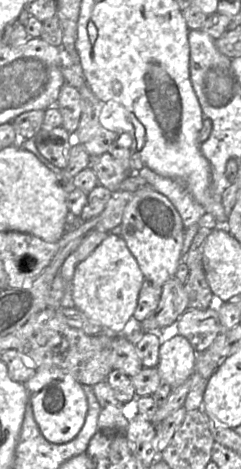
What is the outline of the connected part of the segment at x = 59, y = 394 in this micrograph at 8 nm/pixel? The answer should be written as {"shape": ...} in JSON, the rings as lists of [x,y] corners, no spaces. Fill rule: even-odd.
{"shape":[[[37,367],[36,374],[24,383],[38,427],[51,443],[64,444],[73,440],[82,429],[88,413],[88,402],[82,385],[57,367]]]}

